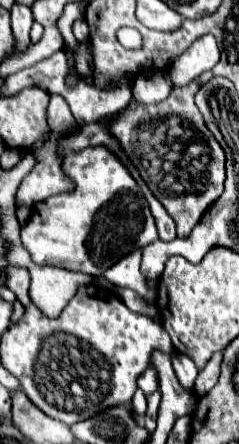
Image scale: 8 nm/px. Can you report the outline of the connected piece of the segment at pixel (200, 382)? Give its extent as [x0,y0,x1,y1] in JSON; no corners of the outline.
[194,351,222,397]

